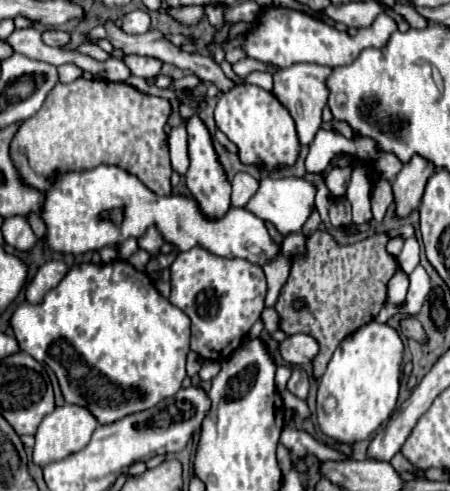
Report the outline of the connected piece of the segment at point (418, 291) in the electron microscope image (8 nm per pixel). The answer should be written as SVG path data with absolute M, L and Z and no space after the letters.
M418 264L414 268L414 272L410 274L410 290L408 290L408 296L406 296L406 302L404 302L404 308L402 310L408 316L416 314L422 308L422 304L424 304L424 300L426 300L426 296L428 296L430 290L432 290L430 278L428 278L426 270Z

